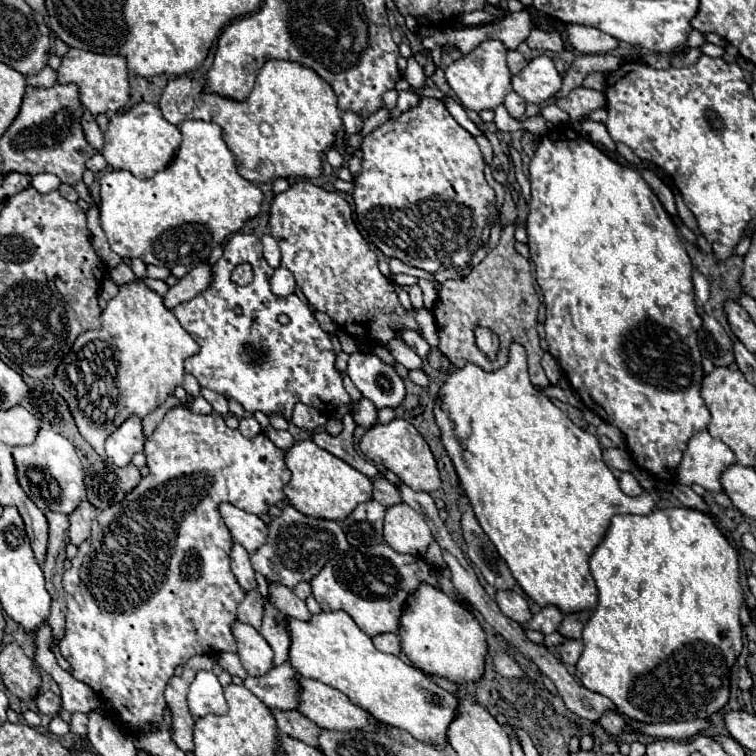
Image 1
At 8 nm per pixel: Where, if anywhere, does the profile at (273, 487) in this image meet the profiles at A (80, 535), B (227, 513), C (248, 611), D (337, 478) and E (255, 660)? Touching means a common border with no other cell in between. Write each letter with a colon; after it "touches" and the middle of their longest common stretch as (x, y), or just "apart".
A: touches (91, 530)
B: touches (224, 521)
C: touches (237, 605)
D: touches (290, 475)
E: touches (233, 636)

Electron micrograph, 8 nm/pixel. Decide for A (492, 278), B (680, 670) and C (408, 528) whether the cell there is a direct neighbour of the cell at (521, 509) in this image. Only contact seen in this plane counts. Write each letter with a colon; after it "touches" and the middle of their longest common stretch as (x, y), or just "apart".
A: touches (506, 362)
B: touches (598, 545)
C: apart

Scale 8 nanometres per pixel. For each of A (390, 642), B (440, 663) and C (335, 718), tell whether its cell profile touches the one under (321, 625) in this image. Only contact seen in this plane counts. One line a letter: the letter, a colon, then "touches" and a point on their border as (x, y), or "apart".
A: touches (381, 650)
B: touches (420, 669)
C: touches (340, 692)

